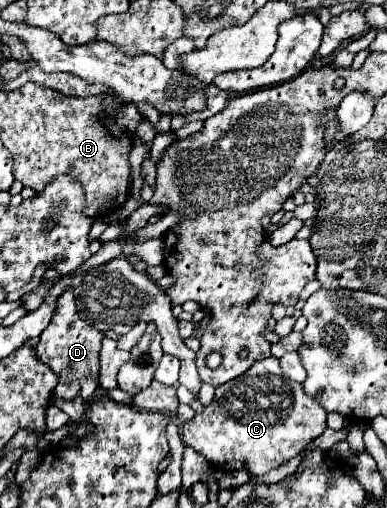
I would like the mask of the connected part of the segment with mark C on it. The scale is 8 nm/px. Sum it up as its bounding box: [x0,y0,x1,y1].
[183,357,327,475]

